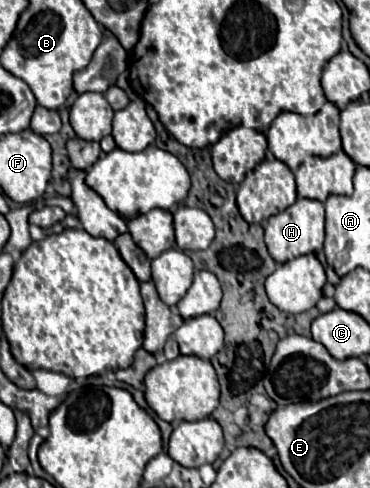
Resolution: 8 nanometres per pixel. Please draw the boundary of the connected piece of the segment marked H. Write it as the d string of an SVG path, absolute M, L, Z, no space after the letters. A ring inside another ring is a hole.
M298 198L284 212L270 216L264 222L264 242L266 242L268 254L278 264L304 256L304 254L318 252L324 244L324 206L322 206L322 202L310 200L310 198Z

